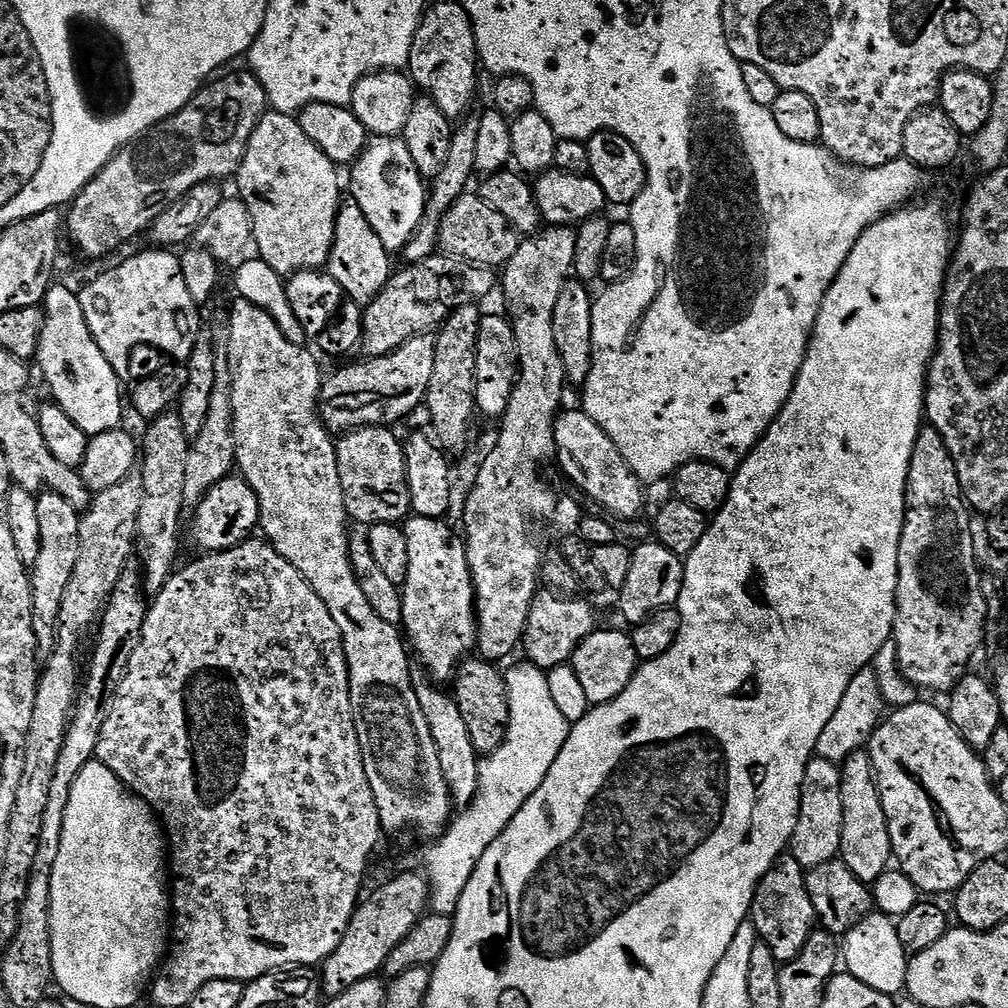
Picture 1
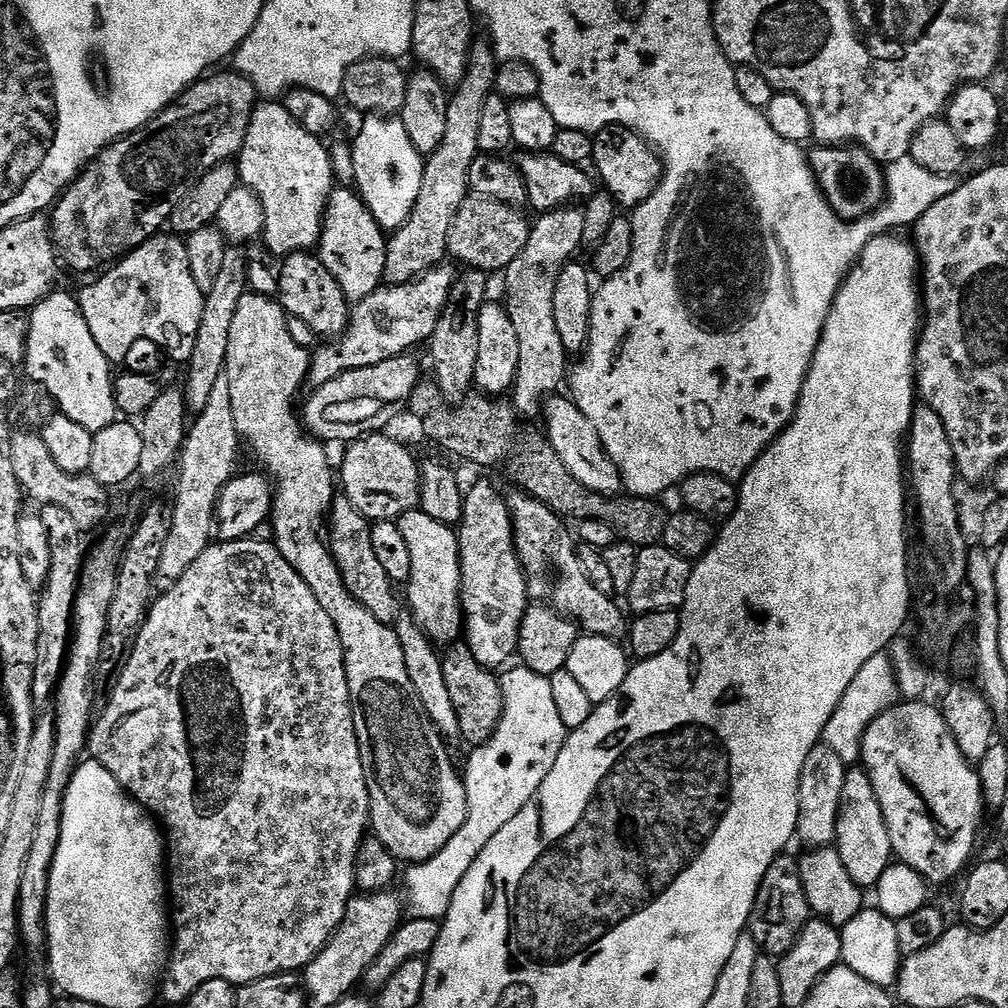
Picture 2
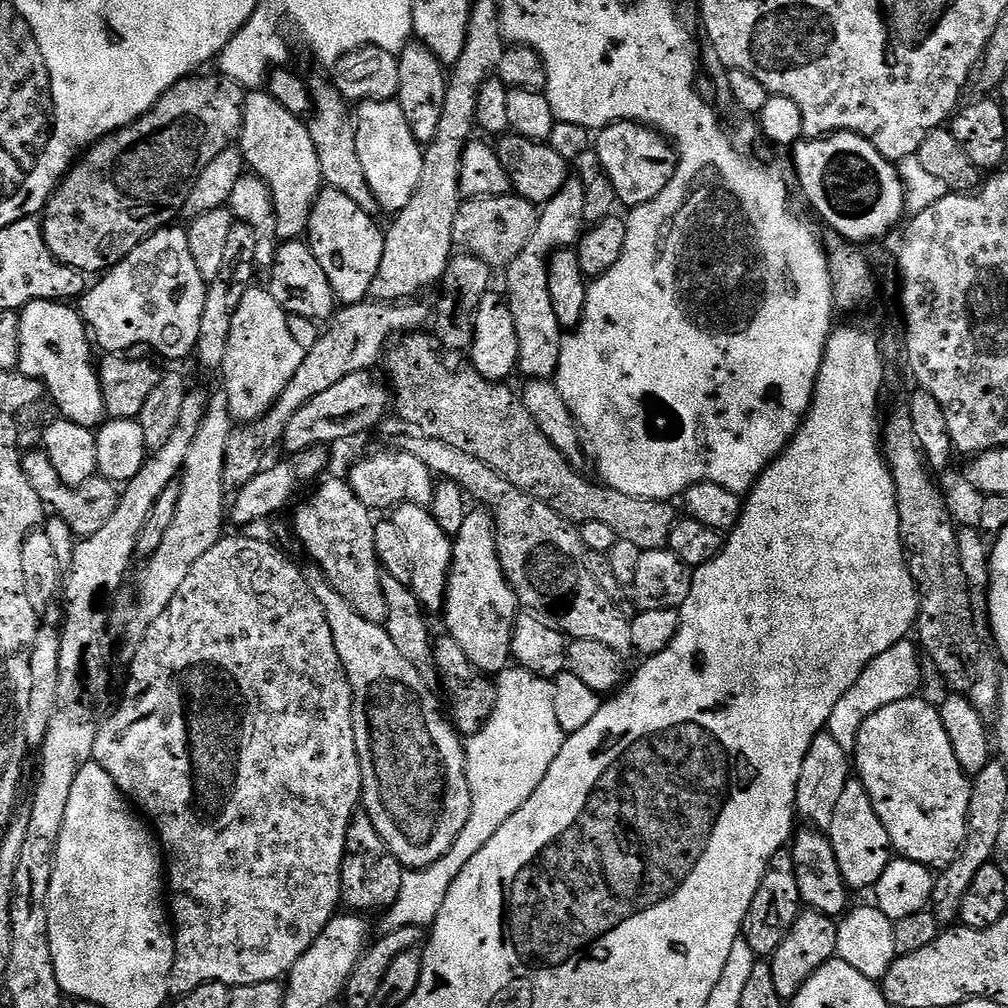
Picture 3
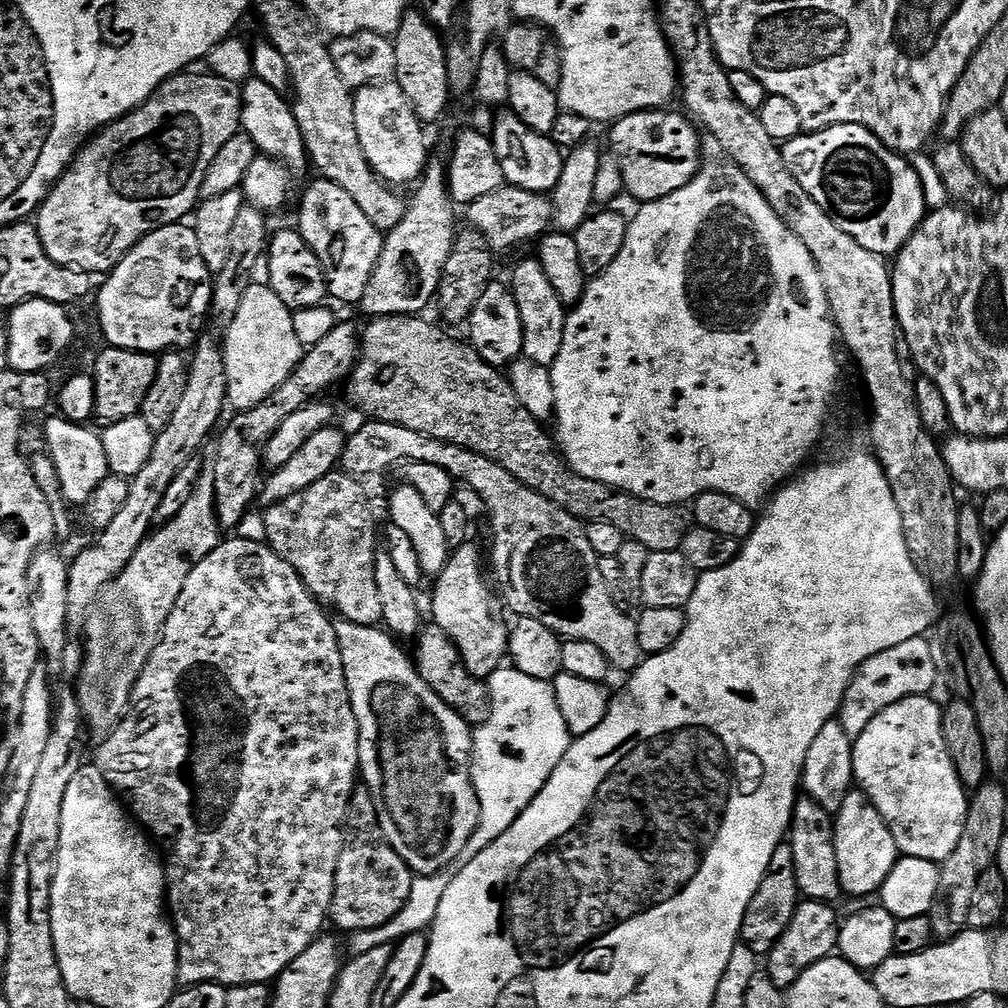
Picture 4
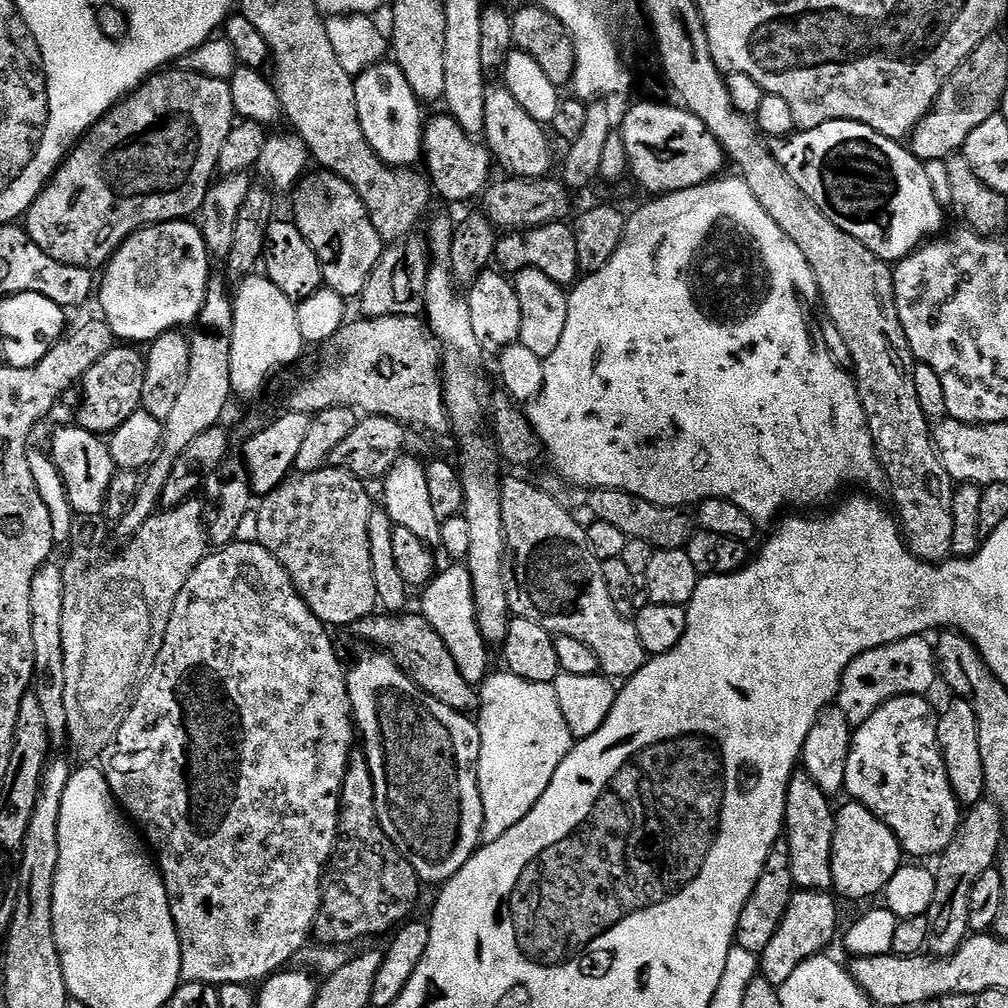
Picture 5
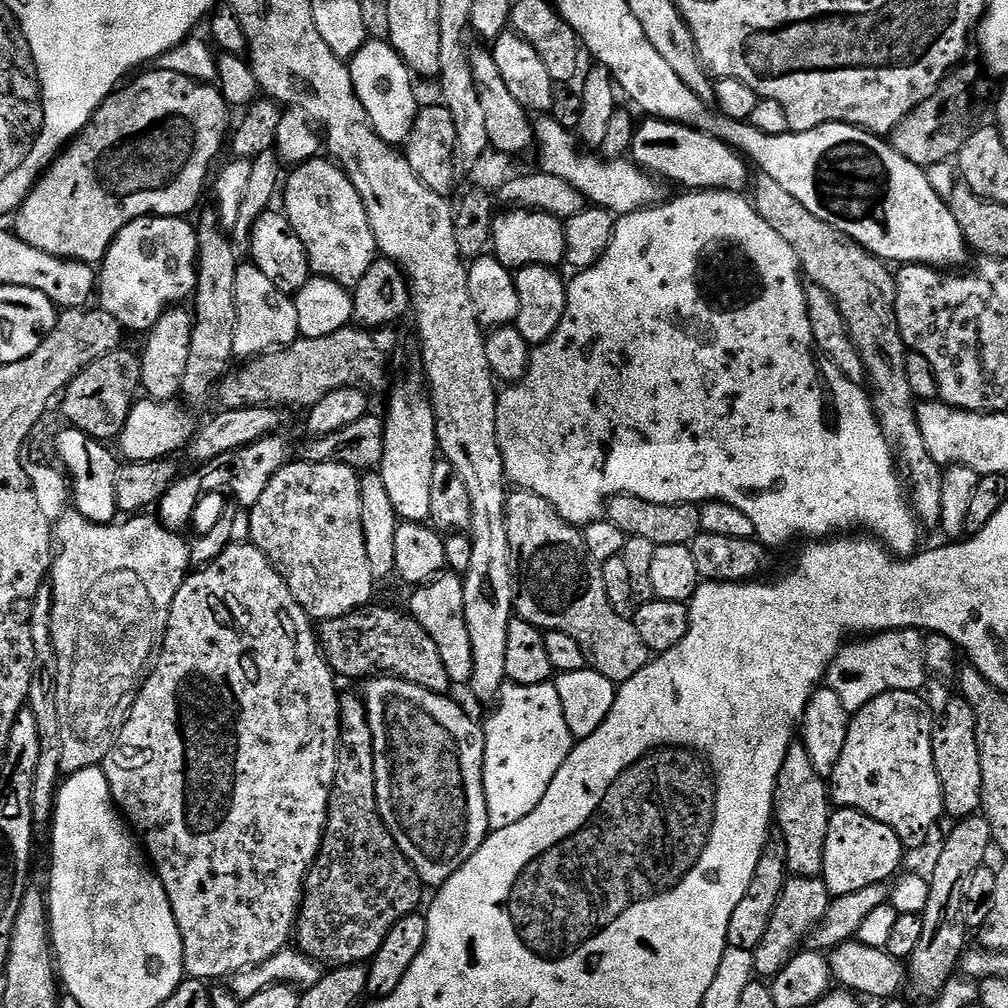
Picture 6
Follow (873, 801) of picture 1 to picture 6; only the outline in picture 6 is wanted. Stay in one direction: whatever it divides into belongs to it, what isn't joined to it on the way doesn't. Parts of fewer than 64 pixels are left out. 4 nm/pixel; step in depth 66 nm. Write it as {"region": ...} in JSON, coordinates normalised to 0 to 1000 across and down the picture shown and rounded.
{"region":[[[830,801],[825,807],[819,827],[815,872],[827,891],[848,887],[851,883],[859,883],[861,879],[881,877],[894,864],[893,852],[897,848],[899,842],[883,819],[875,819],[875,815],[846,802]]]}

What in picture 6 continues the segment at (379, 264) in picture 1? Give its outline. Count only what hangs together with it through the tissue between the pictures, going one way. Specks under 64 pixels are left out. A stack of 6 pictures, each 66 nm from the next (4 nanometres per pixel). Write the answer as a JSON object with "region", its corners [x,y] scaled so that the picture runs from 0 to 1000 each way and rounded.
{"region":[[[325,157],[306,159],[295,163],[285,172],[280,183],[280,209],[286,215],[288,224],[300,236],[300,244],[304,244],[306,259],[313,274],[321,274],[342,284],[352,284],[367,268],[367,264],[375,256],[371,228],[367,228],[367,216],[363,212],[363,204],[347,177],[341,172],[336,163]]]}

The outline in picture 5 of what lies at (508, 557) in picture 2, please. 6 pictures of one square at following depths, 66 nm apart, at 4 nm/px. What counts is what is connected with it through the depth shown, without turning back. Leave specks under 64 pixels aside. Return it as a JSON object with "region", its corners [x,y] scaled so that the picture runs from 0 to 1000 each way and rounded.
{"region":[[[452,558],[447,561],[449,563],[434,566],[429,572],[428,579],[420,584],[421,603],[419,610],[435,625],[435,633],[442,637],[442,645],[450,652],[450,658],[454,660],[454,666],[458,673],[469,681],[475,681],[484,674],[484,647],[486,640],[478,633],[478,625],[474,621],[472,612],[472,598],[470,597],[470,585],[468,574],[463,563],[459,559]]]}

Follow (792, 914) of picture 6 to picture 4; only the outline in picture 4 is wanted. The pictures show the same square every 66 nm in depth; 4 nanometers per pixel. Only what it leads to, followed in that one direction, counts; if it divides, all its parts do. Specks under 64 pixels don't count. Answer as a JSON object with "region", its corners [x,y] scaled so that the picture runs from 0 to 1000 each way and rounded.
{"region":[[[795,892],[788,903],[788,911],[784,911],[784,919],[772,931],[765,944],[760,949],[760,963],[764,974],[776,982],[781,982],[796,968],[796,962],[808,958],[808,954],[815,954],[826,947],[832,938],[834,910],[829,910],[829,905],[824,896],[816,893]]]}

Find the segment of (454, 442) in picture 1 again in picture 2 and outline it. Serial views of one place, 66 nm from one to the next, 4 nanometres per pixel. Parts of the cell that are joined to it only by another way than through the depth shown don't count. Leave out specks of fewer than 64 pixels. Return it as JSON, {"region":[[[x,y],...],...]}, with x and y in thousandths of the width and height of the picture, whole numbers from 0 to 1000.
{"region":[[[460,268],[457,274],[455,271],[448,279],[438,315],[435,315],[435,323],[431,323],[427,338],[429,365],[433,368],[431,380],[445,399],[459,398],[470,385],[474,359],[474,312],[482,300],[483,294],[480,293],[484,290],[484,278],[481,271],[471,268]]]}

